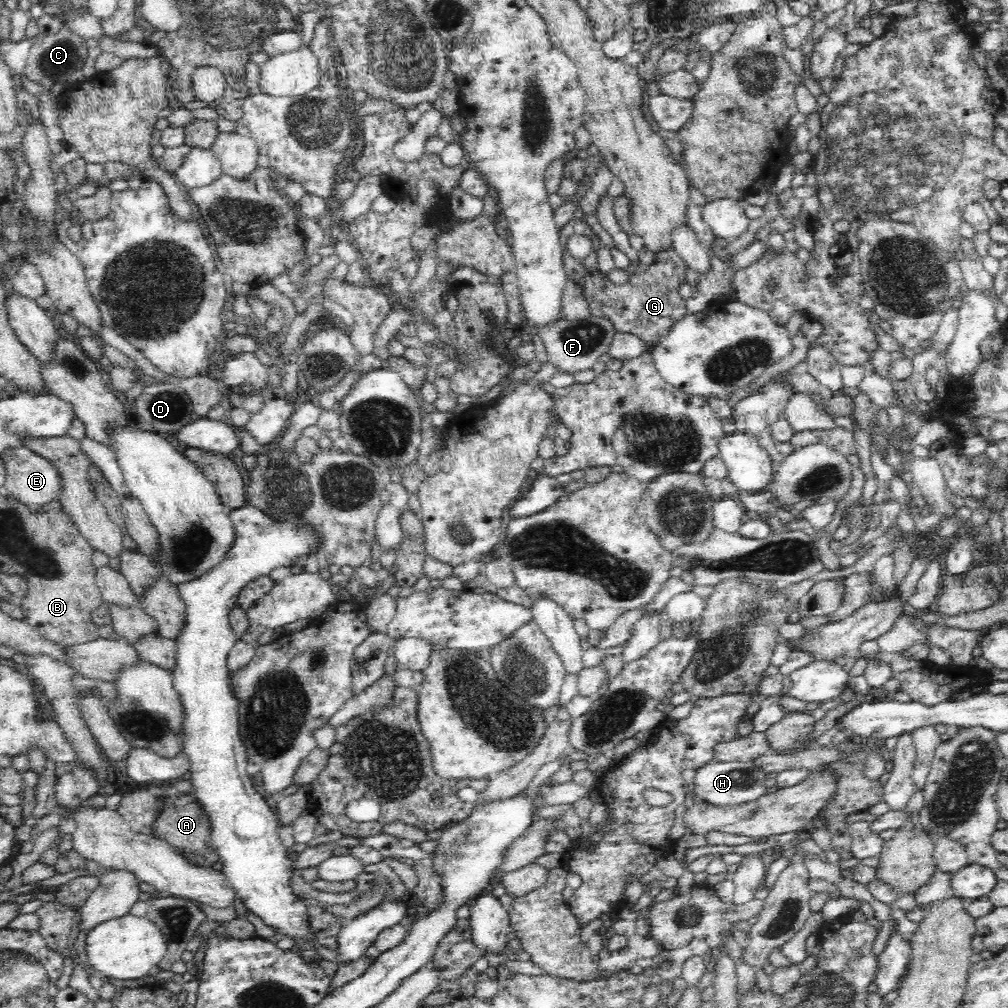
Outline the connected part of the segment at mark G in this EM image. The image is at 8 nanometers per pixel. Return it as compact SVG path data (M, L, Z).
M574 218L572 221L568 221L568 224L566 224L564 228L560 229L559 240L561 241L562 247L564 247L563 256L566 275L570 280L575 280L575 282L581 282L581 284L583 284L584 295L586 295L586 300L590 307L590 314L606 317L610 319L610 322L614 323L614 328L618 332L634 334L638 339L644 341L646 345L654 346L657 345L664 336L668 336L668 332L672 330L674 324L680 322L680 320L686 316L686 300L678 294L678 288L682 286L682 282L687 282L686 272L688 272L688 266L678 252L672 250L662 252L660 255L654 255L654 253L644 247L639 252L637 264L633 265L630 270L630 279L625 284L616 286L616 284L612 284L608 276L600 270L596 270L590 275L584 275L586 271L582 269L580 260L574 258L566 248L570 236L586 236L586 238L593 239L596 242L597 248L600 244L597 243L598 239L594 236L590 226L588 226L584 220L576 220Z

